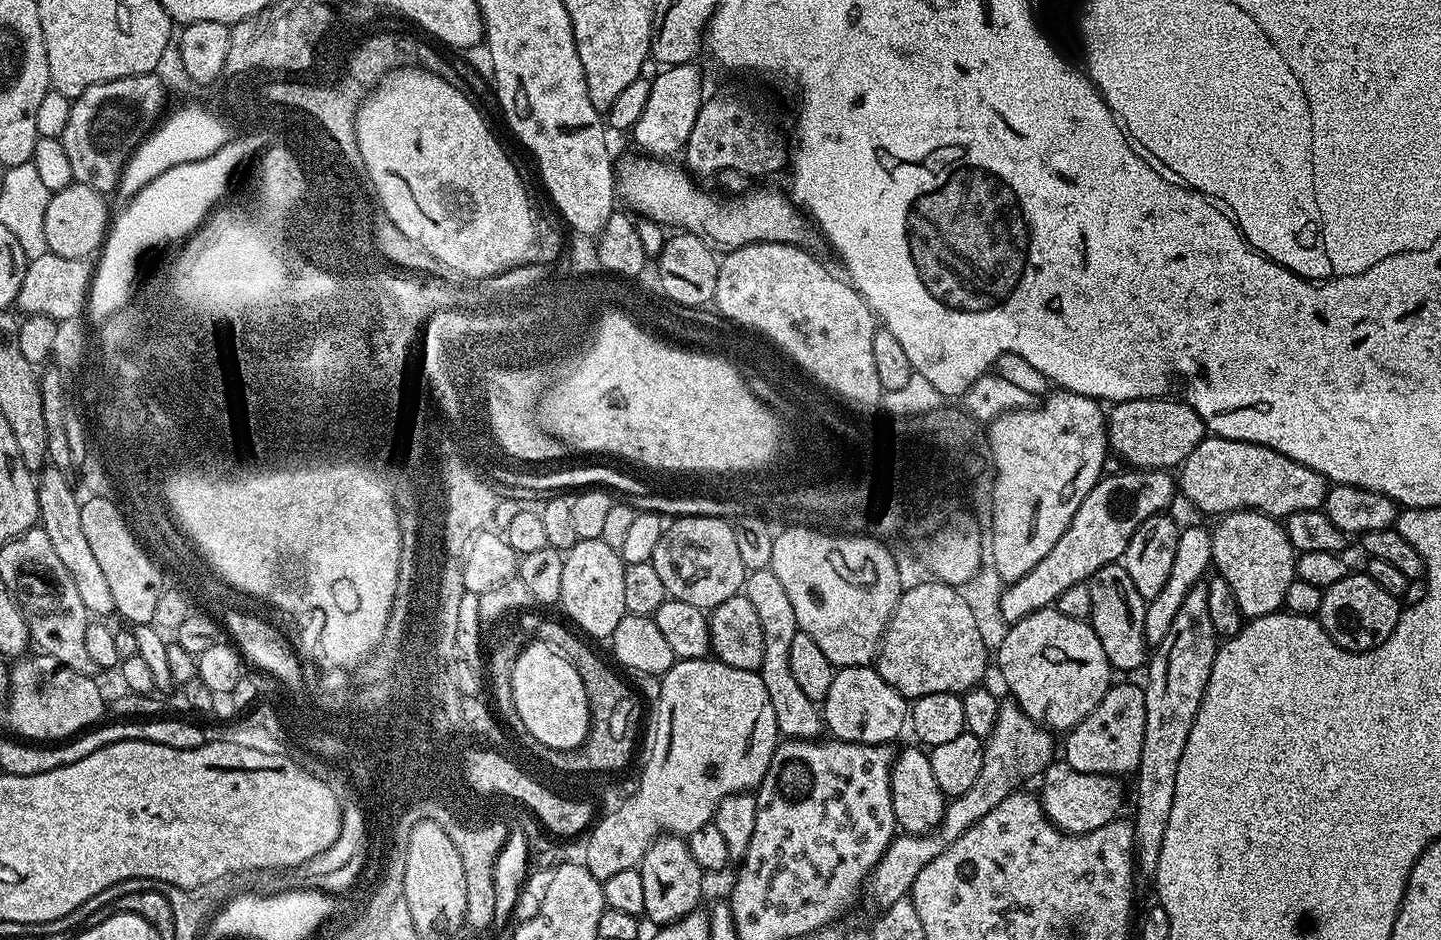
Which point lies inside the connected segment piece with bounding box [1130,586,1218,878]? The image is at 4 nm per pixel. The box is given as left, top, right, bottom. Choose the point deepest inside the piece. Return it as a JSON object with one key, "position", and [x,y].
{"position":[1179,667]}

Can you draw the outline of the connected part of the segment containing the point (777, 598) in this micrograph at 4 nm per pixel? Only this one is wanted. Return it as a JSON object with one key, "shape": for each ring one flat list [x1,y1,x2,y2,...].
{"shape":[[771,567,749,571,744,577,742,594,754,606,758,613,758,622,762,625,762,666,758,670,762,682,766,686,766,694,770,694,770,706,774,706,776,715,776,731,781,737,794,740,814,740,822,732,822,712,817,701,806,698,802,694,802,686,798,686,794,674,790,670,790,646,797,634,794,606,782,582,778,582]]}

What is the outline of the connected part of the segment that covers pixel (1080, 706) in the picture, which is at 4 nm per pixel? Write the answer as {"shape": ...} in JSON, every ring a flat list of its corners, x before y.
{"shape":[[1054,606,1040,608,1015,621,1009,627,1001,648,994,652,994,664,995,667,996,664,1000,667,1001,678,1012,691,1011,699,1019,704,1021,710,1030,719,1043,722,1049,729,1057,728,1061,734,1075,728,1082,722,1082,718,1086,718,1086,714,1090,714,1090,710,1094,710,1094,706,1098,706,1098,702,1102,702,1106,690,1114,680,1114,669,1108,663,1102,642,1096,637,1091,623,1066,618,1066,614]]}

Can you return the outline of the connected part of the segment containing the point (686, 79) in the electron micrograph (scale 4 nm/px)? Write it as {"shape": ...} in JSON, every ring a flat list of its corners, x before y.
{"shape":[[695,63,673,64,651,77,648,97,642,114,630,129,630,137,648,158,672,158,687,145,690,130,694,128,694,118,698,118,700,105,706,99,704,80]]}

